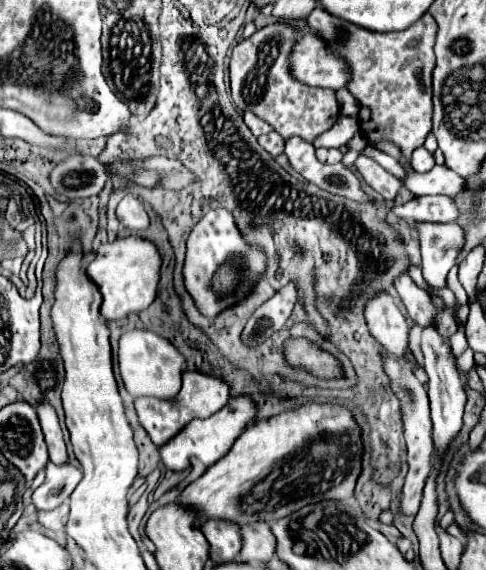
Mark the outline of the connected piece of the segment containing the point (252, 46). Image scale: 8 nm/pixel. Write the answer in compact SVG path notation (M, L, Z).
M284 23L268 25L256 31L250 39L238 43L230 57L232 99L240 111L254 111L282 139L302 137L312 143L320 133L328 131L338 119L338 103L332 89L304 87L288 75L288 51L302 37L302 27L284 27Z

